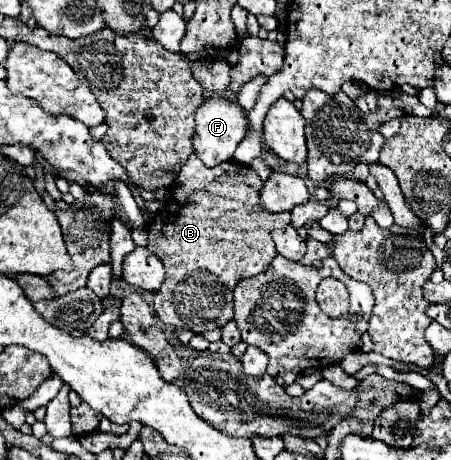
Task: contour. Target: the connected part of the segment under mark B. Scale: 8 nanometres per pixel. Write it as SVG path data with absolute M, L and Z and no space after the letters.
M189 155L175 183L169 187L169 201L165 209L151 217L149 229L149 249L165 265L165 281L155 293L155 313L157 317L175 327L189 329L193 333L205 333L223 327L233 319L233 289L241 279L255 277L267 271L267 265L277 255L271 241L271 231L277 227L287 227L291 213L269 213L259 205L259 189L263 181L259 175L245 165L225 161L213 169L207 169L199 157Z

